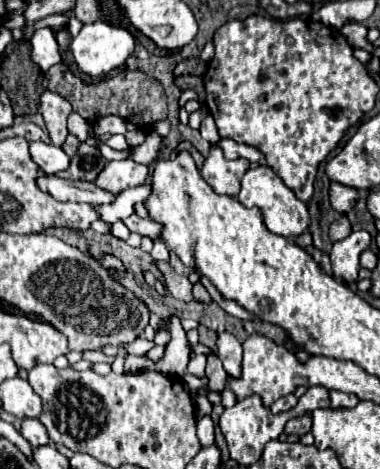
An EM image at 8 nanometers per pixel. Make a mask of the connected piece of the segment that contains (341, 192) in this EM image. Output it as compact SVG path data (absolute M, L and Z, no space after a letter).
M332 182L330 186L330 204L334 210L352 210L358 200L358 190L348 188L340 182Z

